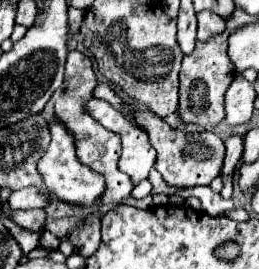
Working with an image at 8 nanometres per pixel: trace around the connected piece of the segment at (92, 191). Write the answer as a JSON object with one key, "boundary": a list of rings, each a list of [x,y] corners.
{"boundary":[[[54,119],[50,123],[50,131],[52,131],[52,143],[48,147],[48,151],[42,155],[42,159],[38,161],[38,171],[46,183],[46,187],[62,201],[68,203],[78,203],[84,207],[90,207],[100,195],[102,195],[102,185],[104,185],[104,177],[100,177],[100,173],[86,169],[74,153],[74,139],[68,131],[64,131],[64,125]]]}

